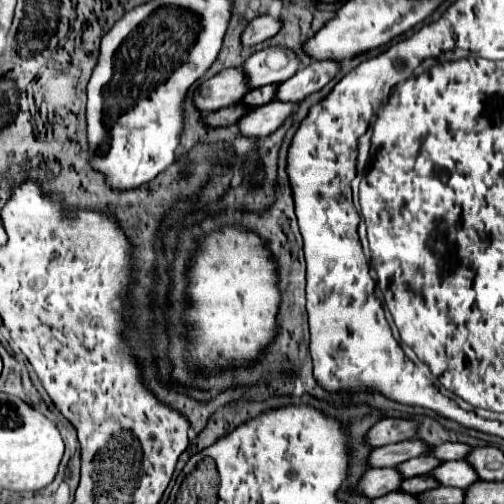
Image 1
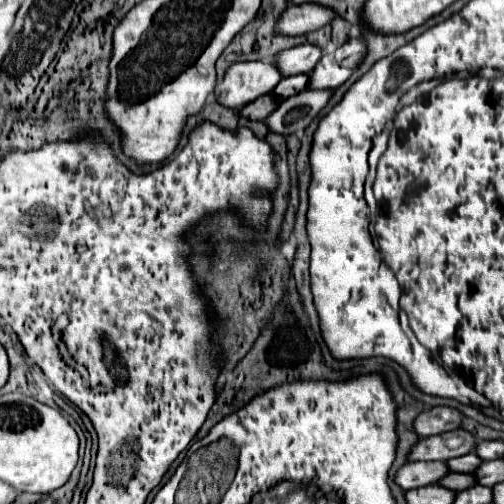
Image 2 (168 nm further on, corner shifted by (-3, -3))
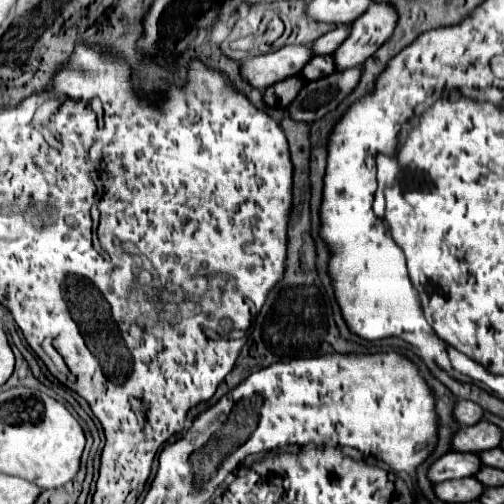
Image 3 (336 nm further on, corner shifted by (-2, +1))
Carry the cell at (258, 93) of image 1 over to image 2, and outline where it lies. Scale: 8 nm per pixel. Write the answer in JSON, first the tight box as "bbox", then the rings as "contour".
{"bbox":[271,76,309,100],"contour":[[[289,76],[289,78],[283,78],[281,84],[277,84],[277,88],[273,88],[271,94],[275,98],[279,98],[279,100],[285,100],[285,98],[295,96],[297,92],[305,90],[307,80],[309,80],[309,76]]]}

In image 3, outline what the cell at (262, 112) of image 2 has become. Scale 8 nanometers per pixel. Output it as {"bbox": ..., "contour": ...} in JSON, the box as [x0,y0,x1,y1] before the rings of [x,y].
{"bbox":[264,74,306,108],"contour":[[[296,74],[290,78],[284,78],[272,86],[268,86],[264,90],[264,102],[268,106],[276,106],[276,108],[286,108],[290,104],[290,100],[294,100],[298,96],[298,92],[302,90],[302,86],[306,84],[306,80]]]}

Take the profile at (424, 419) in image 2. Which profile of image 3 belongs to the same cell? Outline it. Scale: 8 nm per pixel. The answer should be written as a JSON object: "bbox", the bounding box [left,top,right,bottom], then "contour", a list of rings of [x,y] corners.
{"bbox":[454,400,484,426],"contour":[[[460,400],[460,402],[456,404],[456,408],[454,408],[454,414],[456,414],[456,418],[458,418],[460,424],[468,424],[468,426],[472,426],[472,424],[478,424],[478,422],[482,420],[484,410],[482,410],[476,402]]]}

